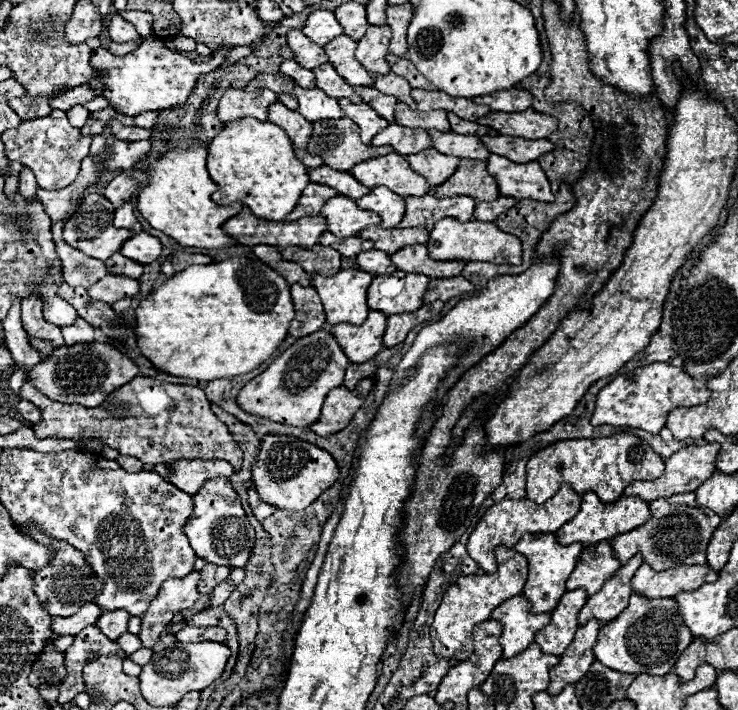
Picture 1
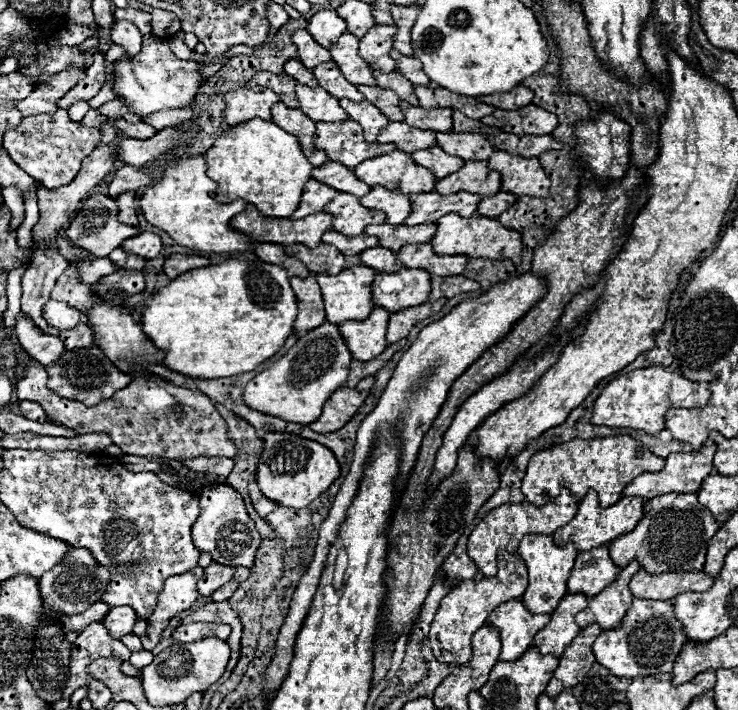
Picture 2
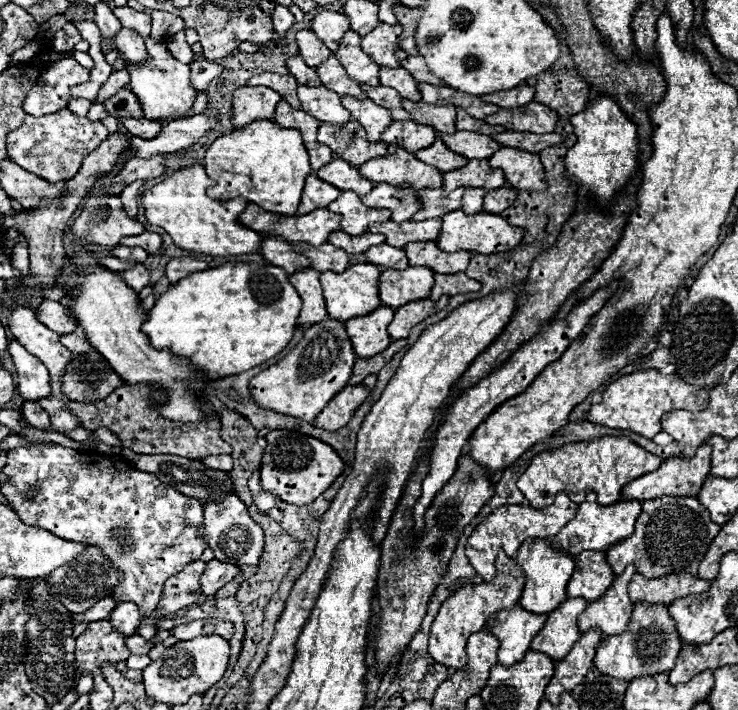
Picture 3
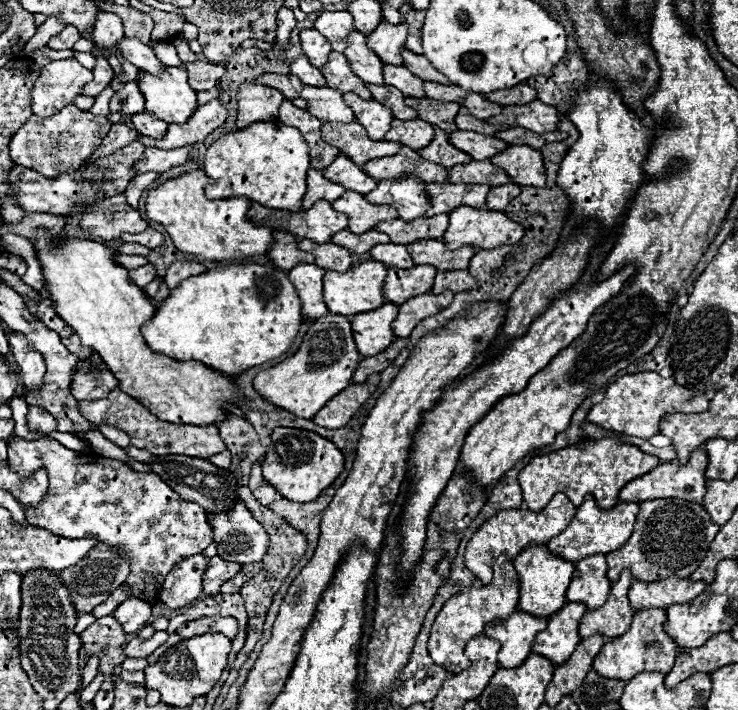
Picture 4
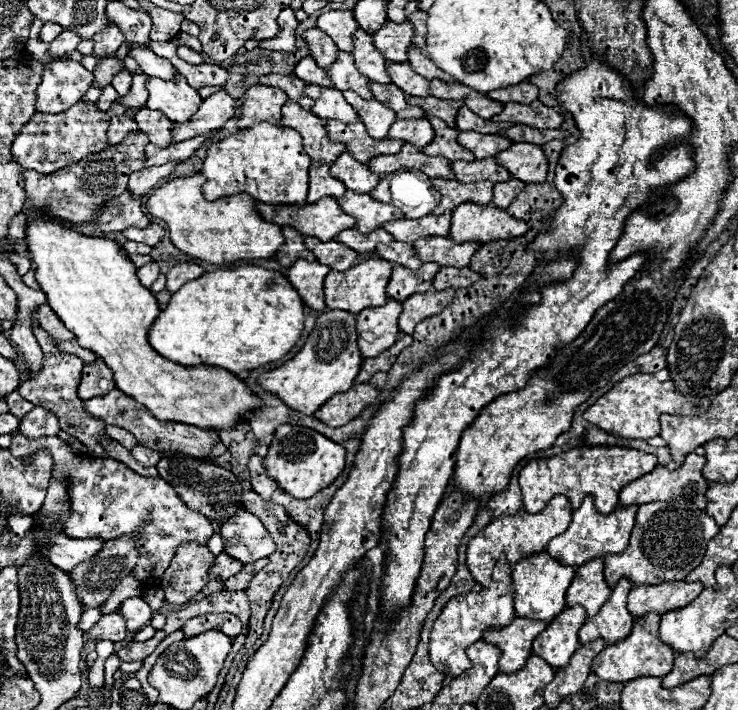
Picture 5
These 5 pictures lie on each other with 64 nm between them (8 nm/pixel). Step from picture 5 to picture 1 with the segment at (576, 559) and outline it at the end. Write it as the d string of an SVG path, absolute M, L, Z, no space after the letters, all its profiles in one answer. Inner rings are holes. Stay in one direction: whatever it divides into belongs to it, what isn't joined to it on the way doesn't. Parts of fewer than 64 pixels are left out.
M586 492L582 496L580 512L556 532L556 538L562 546L574 544L574 542L580 542L580 544L588 546L588 544L596 544L596 542L602 542L602 540L610 540L616 534L630 532L638 526L644 526L648 522L648 518L650 518L650 508L648 508L648 504L644 504L644 500L641 498L622 496L620 500L616 500L612 504L602 504L596 494Z

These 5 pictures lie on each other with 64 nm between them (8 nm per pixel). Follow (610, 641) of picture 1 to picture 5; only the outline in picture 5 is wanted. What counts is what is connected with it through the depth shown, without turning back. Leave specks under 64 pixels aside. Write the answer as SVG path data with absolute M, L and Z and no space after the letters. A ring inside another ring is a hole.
M648 612L644 616L638 616L634 620L634 626L632 626L632 632L628 638L624 638L620 644L606 646L596 656L596 660L592 662L592 672L596 676L600 676L602 680L610 680L610 682L630 682L636 676L664 678L672 670L676 652L672 650L672 646L668 646L660 640L658 626L660 626L660 614L658 612Z

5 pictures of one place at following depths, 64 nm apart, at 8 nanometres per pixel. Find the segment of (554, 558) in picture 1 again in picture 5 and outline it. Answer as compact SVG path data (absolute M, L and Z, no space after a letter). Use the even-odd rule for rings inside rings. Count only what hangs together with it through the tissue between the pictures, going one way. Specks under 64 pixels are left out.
M546 552L530 554L522 558L518 564L514 564L512 582L514 582L514 608L516 616L526 616L532 620L554 620L566 606L566 590L574 578L574 568L568 568L564 564L556 564L552 556Z

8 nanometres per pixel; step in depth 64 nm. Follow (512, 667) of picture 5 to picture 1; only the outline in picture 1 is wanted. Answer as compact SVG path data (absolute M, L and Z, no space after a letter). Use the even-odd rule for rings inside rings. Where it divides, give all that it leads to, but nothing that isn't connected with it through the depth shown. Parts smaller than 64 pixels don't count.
M522 594L500 604L490 618L504 624L504 632L500 638L504 658L514 658L524 652L534 642L536 632L550 622L550 614L532 612L532 604Z

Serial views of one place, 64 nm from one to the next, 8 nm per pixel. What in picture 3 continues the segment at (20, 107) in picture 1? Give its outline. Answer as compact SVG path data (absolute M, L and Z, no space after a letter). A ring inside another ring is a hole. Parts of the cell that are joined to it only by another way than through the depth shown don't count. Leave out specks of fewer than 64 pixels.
M74 58L60 60L58 64L42 72L24 100L24 112L32 116L42 116L66 108L70 88L86 82L88 76L88 68L80 66Z

